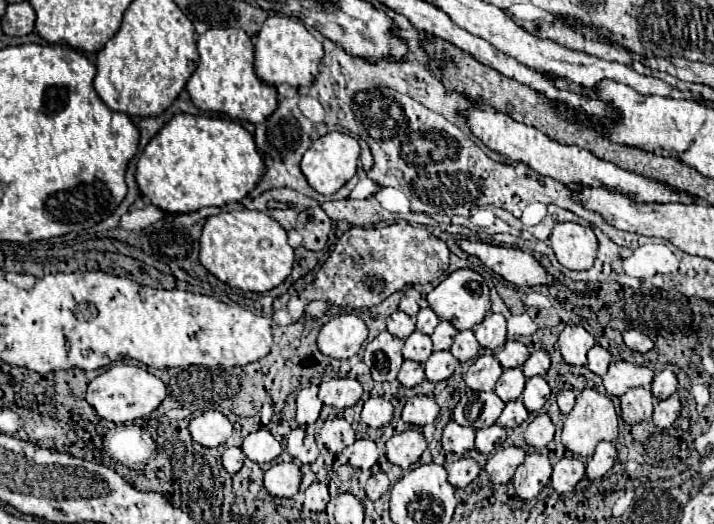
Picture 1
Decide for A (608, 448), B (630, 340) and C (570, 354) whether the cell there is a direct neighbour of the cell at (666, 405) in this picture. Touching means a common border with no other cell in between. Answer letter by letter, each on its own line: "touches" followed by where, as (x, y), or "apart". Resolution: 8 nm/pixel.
A: apart
B: apart
C: apart

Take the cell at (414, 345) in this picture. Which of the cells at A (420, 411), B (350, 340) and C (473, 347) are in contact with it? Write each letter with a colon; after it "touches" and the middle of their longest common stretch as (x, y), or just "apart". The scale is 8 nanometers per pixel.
A: apart
B: apart
C: apart

